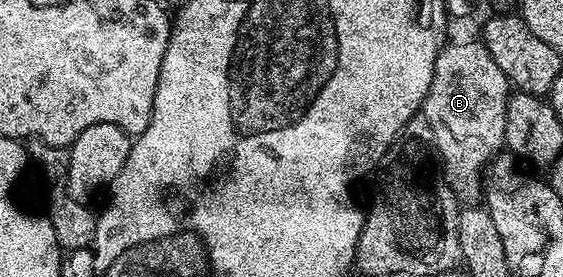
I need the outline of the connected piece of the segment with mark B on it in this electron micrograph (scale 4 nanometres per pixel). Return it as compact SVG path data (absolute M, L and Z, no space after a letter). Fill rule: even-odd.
M480 41L453 42L442 46L435 60L431 88L425 97L423 117L429 121L433 143L437 146L443 177L453 193L465 200L477 200L483 194L483 175L495 155L505 146L505 117L511 93L511 83L503 68L491 60L491 52Z

